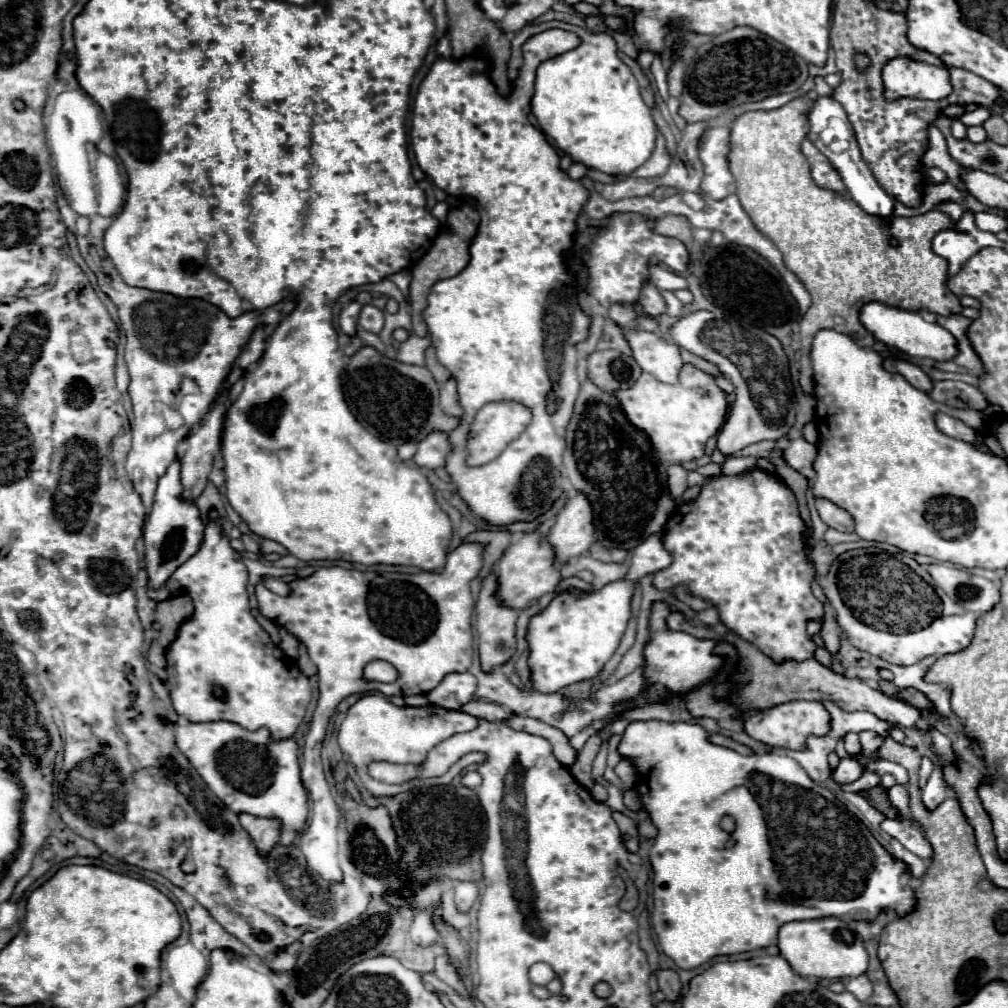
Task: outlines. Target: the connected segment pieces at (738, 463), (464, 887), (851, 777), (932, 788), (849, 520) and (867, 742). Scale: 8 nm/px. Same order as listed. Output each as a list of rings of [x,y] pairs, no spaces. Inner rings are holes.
[[[730,458],[722,464],[722,474],[742,474],[754,466],[756,464],[752,464],[752,458]]]
[[[456,882],[456,908],[458,908],[458,912],[468,912],[472,906],[474,906],[474,902],[476,902],[476,898],[478,898],[478,886],[476,886],[476,882]]]
[[[840,760],[840,766],[832,772],[832,778],[840,784],[848,784],[848,782],[854,782],[862,776],[862,768],[858,764],[858,760]]]
[[[936,768],[922,790],[922,804],[926,810],[934,810],[946,800],[948,794],[950,794],[950,786],[942,780],[942,768]]]
[[[816,498],[816,510],[826,526],[836,528],[836,530],[844,530],[844,532],[854,532],[854,518],[846,510],[832,504],[830,500]]]
[[[860,732],[858,736],[860,736],[860,744],[862,744],[860,756],[872,756],[882,746],[882,738],[874,732]]]

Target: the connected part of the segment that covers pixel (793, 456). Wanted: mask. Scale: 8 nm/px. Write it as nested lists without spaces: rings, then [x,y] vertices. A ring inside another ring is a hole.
[[[802,436],[794,438],[790,442],[790,446],[784,450],[784,456],[786,456],[786,462],[796,470],[800,472],[802,476],[806,476],[808,480],[814,478],[814,468],[812,468],[812,462],[814,462],[814,456],[818,454],[816,446],[806,442]]]

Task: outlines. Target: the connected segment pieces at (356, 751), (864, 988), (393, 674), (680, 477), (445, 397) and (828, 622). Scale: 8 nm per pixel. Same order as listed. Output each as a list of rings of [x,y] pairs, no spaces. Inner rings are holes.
[[[364,696],[364,698],[360,698],[356,704],[352,704],[352,706],[350,706],[350,710],[346,712],[346,718],[344,718],[344,722],[340,724],[340,730],[338,730],[338,744],[340,744],[342,752],[344,752],[344,754],[348,754],[350,762],[354,764],[354,768],[356,768],[356,772],[358,772],[358,776],[360,776],[362,784],[366,786],[366,790],[368,790],[372,796],[386,796],[386,798],[392,798],[392,796],[396,796],[396,794],[400,794],[400,792],[408,792],[408,790],[420,788],[420,786],[422,786],[422,784],[426,784],[426,782],[422,782],[422,780],[414,780],[414,784],[402,784],[402,786],[382,784],[382,782],[372,780],[370,776],[366,776],[366,764],[370,764],[370,760],[390,760],[390,762],[414,762],[414,764],[418,764],[418,762],[422,762],[422,760],[426,758],[426,754],[428,754],[436,744],[440,744],[442,740],[446,740],[446,738],[454,736],[456,732],[468,732],[468,730],[474,730],[476,726],[478,726],[478,718],[474,718],[474,716],[470,716],[470,714],[466,714],[466,712],[454,712],[454,710],[446,710],[446,708],[440,708],[440,706],[430,706],[430,708],[428,708],[428,706],[420,706],[420,708],[414,708],[414,706],[396,706],[396,704],[392,704],[386,696]]]
[[[864,974],[858,976],[858,978],[844,978],[842,984],[844,984],[846,990],[848,990],[850,994],[854,994],[860,1002],[868,1002],[868,998],[872,996],[872,984],[870,984],[870,980],[868,980]]]
[[[374,660],[366,666],[366,678],[398,678],[398,672],[390,662]]]
[[[670,464],[668,466],[668,488],[670,488],[670,494],[672,498],[680,504],[680,496],[682,492],[688,488],[686,484],[686,478],[688,478],[688,470],[682,466],[682,464]]]
[[[450,378],[448,382],[444,382],[440,386],[440,408],[442,412],[446,412],[448,416],[462,416],[462,408],[458,408],[458,396],[456,396],[456,384],[454,378]]]
[[[826,606],[820,636],[822,636],[822,640],[824,640],[830,654],[836,654],[840,650],[840,628],[836,624],[836,618],[834,618],[834,612],[830,610],[830,606]]]

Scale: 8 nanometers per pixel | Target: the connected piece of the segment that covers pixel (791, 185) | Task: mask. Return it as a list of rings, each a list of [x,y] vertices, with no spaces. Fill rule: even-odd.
[[[800,96],[792,100],[788,106],[770,112],[746,112],[732,122],[730,130],[730,170],[736,178],[736,196],[754,222],[754,226],[768,236],[774,246],[782,252],[786,268],[796,274],[796,278],[806,286],[810,292],[812,304],[808,312],[800,320],[800,386],[804,394],[814,394],[812,382],[812,364],[810,364],[810,348],[812,340],[818,330],[832,328],[840,330],[856,340],[858,346],[872,348],[876,338],[858,322],[860,308],[868,302],[882,302],[886,306],[902,308],[902,310],[928,310],[932,314],[950,316],[960,314],[962,304],[960,300],[948,290],[946,286],[946,272],[948,264],[940,256],[930,252],[930,240],[942,232],[954,228],[952,218],[940,210],[926,212],[924,216],[912,218],[890,218],[890,226],[884,228],[882,220],[874,220],[874,216],[866,216],[862,208],[854,204],[850,196],[838,196],[838,192],[818,192],[814,184],[810,184],[810,172],[806,172],[806,160],[802,160],[800,144],[808,134],[808,114],[814,102],[808,96]],[[886,236],[894,236],[898,246],[890,246]],[[838,316],[844,322],[832,322]]]

